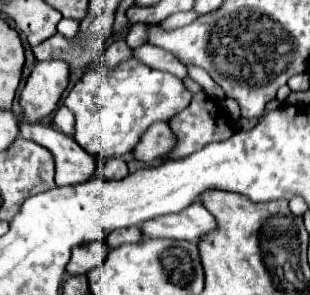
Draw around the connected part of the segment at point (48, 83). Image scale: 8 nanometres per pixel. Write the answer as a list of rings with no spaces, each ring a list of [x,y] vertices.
[[[57,59],[35,63],[25,89],[21,91],[21,107],[27,121],[39,121],[57,109],[57,103],[69,83],[69,65]]]

